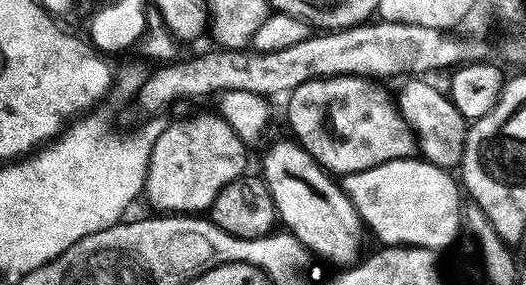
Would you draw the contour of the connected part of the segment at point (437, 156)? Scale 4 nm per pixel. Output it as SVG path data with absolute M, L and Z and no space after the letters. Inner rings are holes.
M412 77L403 84L404 86L399 90L397 109L410 127L410 132L417 143L418 153L426 161L438 166L458 167L460 160L463 159L463 144L467 135L468 119L463 118L461 112L457 112L444 91L442 94L437 87L430 86L422 77Z

